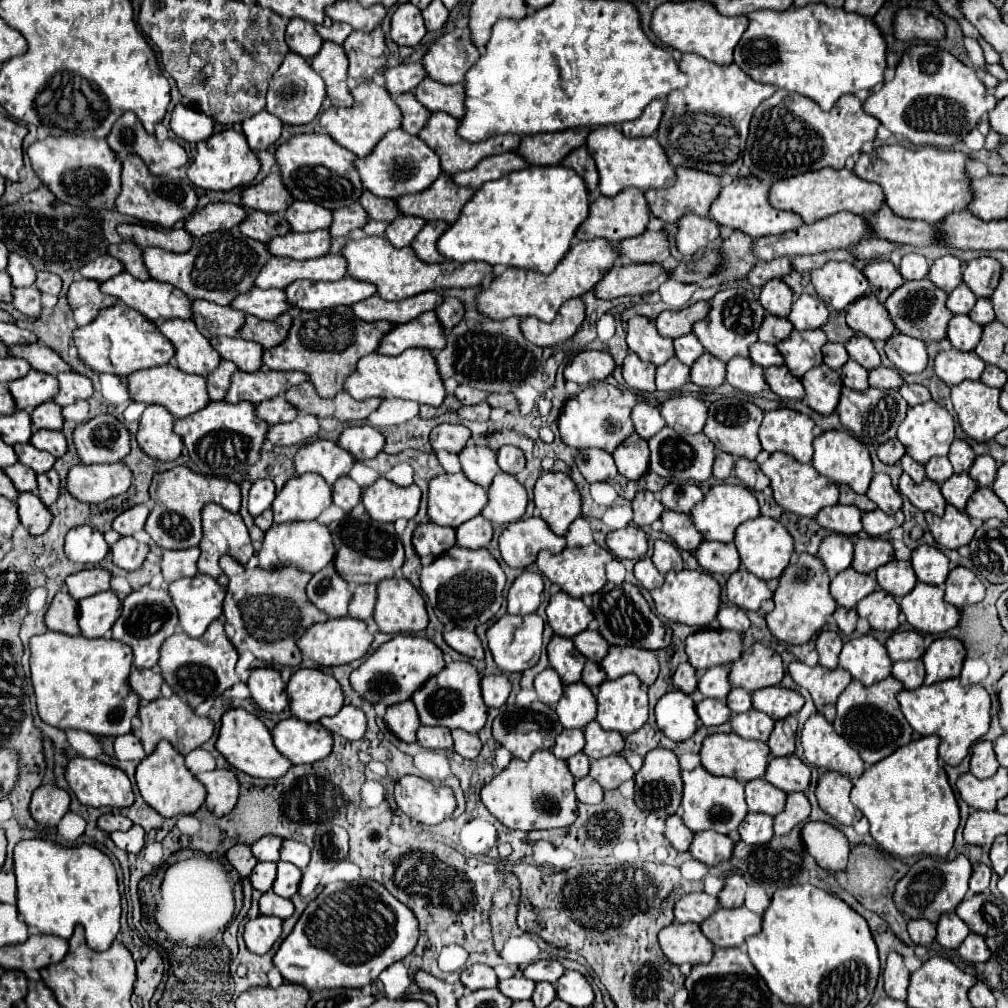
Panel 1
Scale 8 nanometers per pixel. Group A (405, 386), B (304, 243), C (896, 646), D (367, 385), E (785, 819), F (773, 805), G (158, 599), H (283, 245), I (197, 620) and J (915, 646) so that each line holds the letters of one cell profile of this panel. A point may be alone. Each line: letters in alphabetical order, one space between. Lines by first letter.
A D
B H
C J
E
F
G
I

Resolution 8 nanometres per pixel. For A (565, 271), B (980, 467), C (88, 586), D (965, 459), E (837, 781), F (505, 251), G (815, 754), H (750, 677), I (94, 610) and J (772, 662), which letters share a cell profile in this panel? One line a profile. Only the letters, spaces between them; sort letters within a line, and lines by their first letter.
A
B
C
D
E
F
G
H J
I

